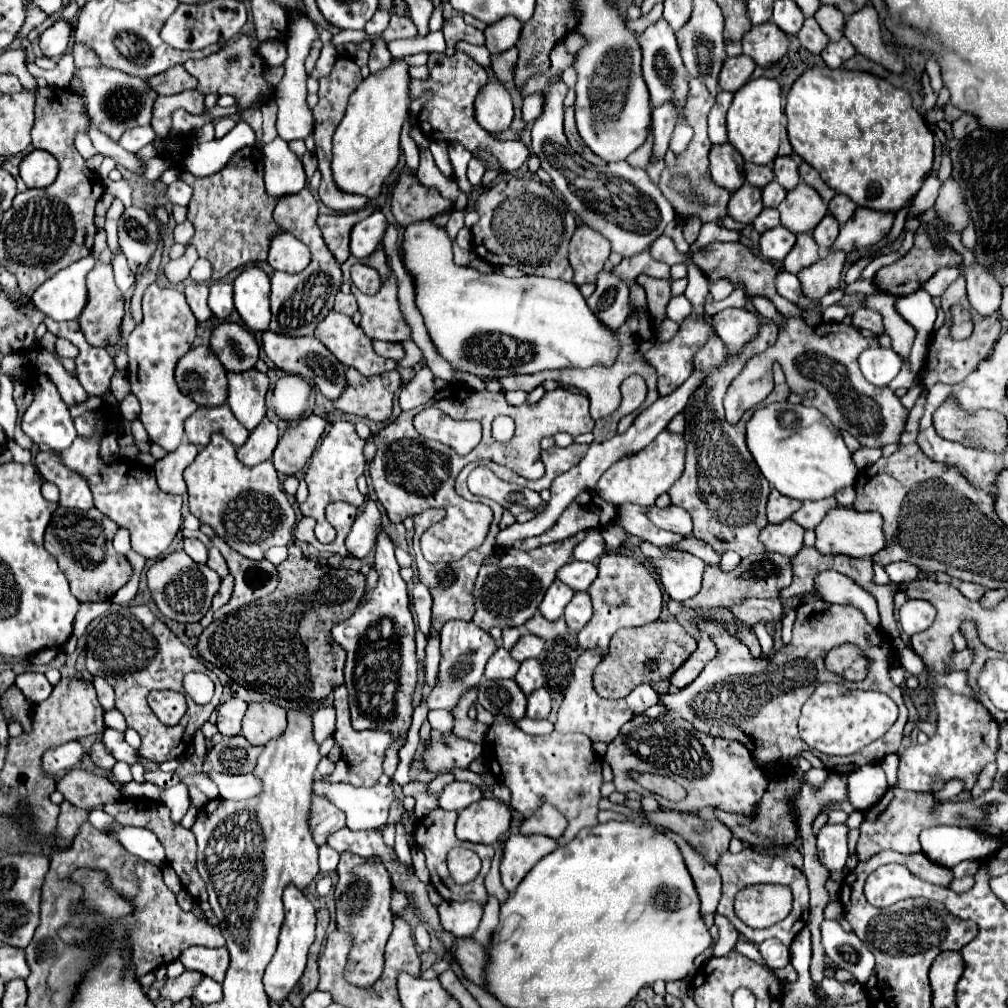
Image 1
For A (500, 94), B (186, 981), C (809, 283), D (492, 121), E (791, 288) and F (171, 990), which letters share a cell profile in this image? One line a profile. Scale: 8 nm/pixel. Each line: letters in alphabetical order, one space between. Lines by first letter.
A D
B F
C
E

